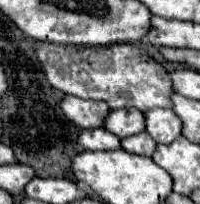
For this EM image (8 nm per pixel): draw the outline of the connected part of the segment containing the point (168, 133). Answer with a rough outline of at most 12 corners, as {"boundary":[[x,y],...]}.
{"boundary":[[149,109],[145,131],[157,143],[181,137],[173,109]]}

